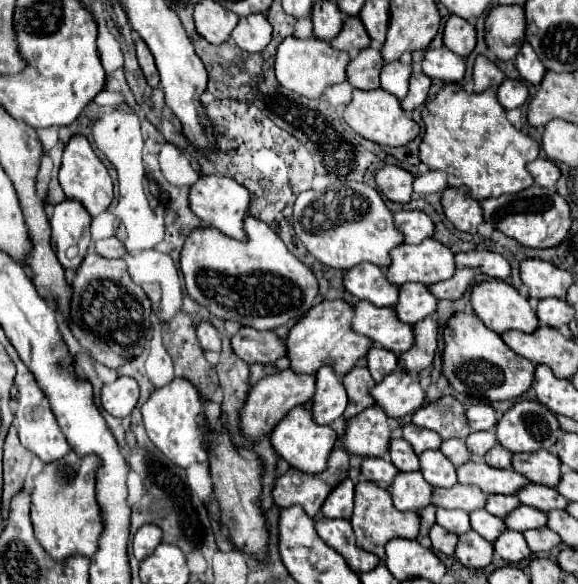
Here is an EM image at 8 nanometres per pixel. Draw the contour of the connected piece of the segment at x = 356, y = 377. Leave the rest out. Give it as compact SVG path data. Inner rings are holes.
M354 367L348 375L342 379L346 391L348 391L348 407L344 411L344 421L350 421L364 409L372 407L376 401L372 399L370 391L376 385L370 371L366 367Z

